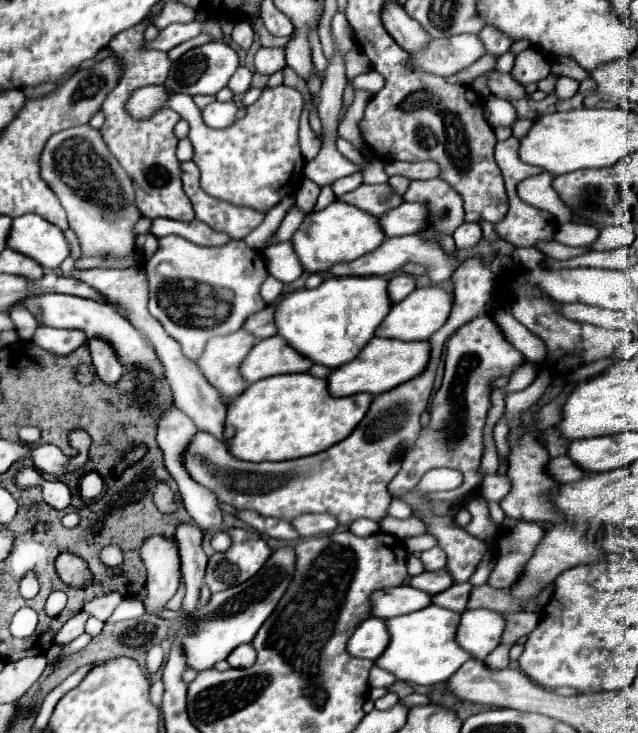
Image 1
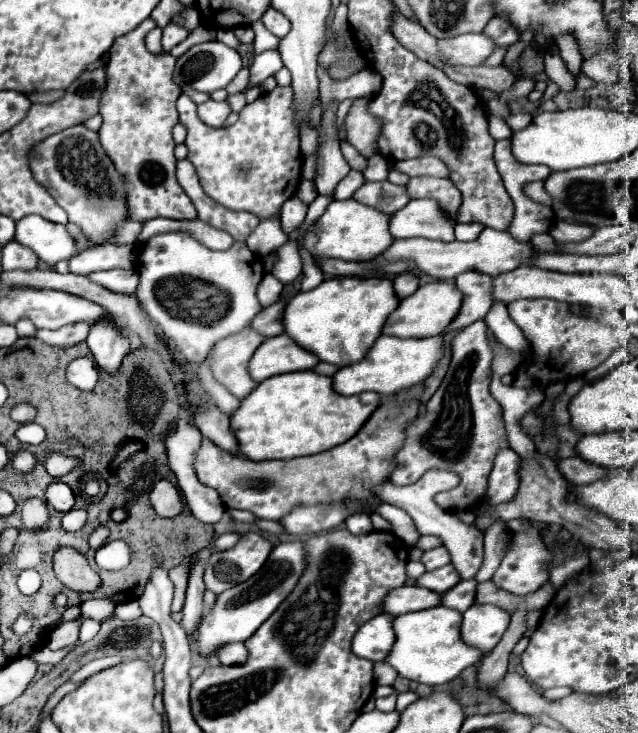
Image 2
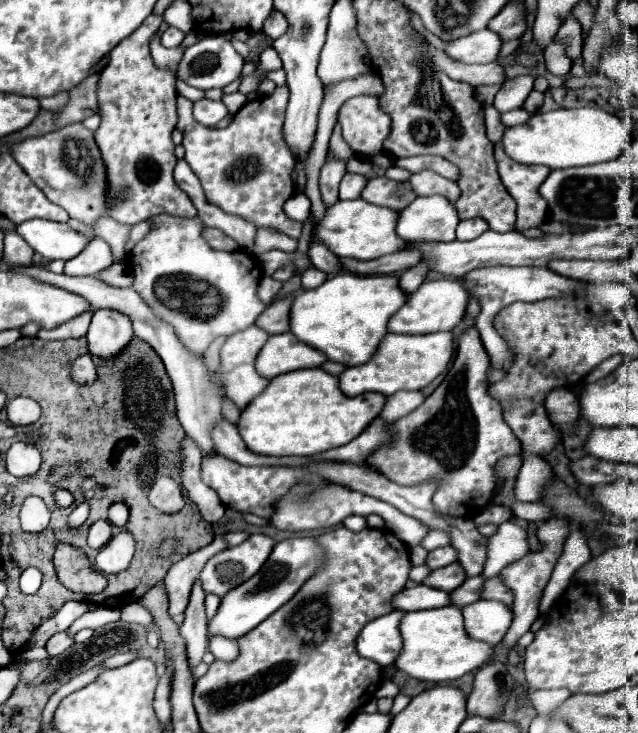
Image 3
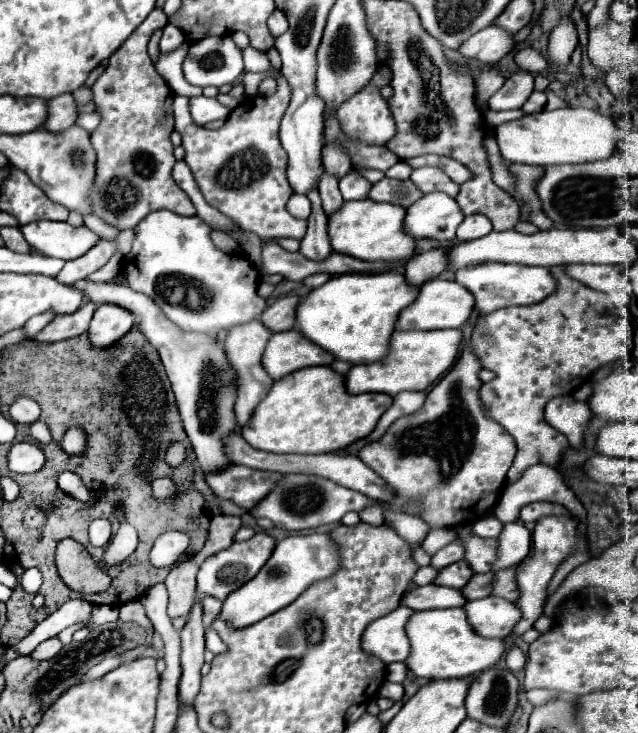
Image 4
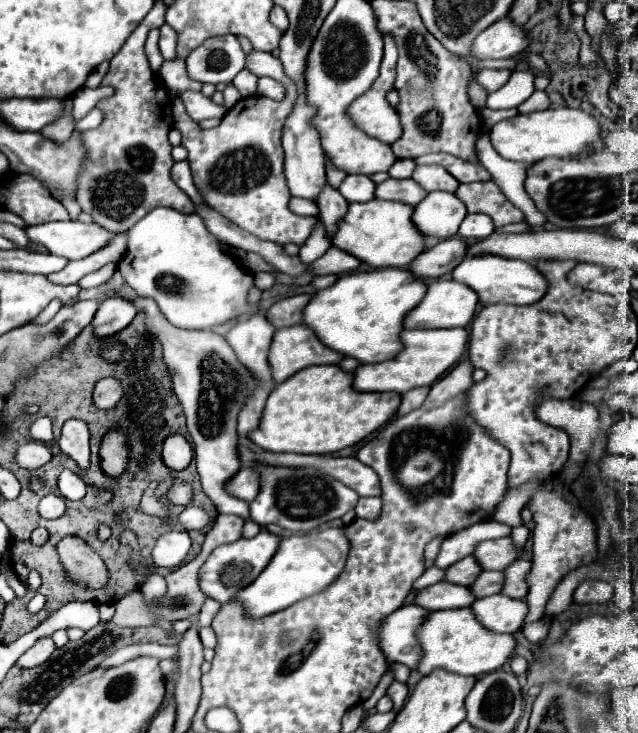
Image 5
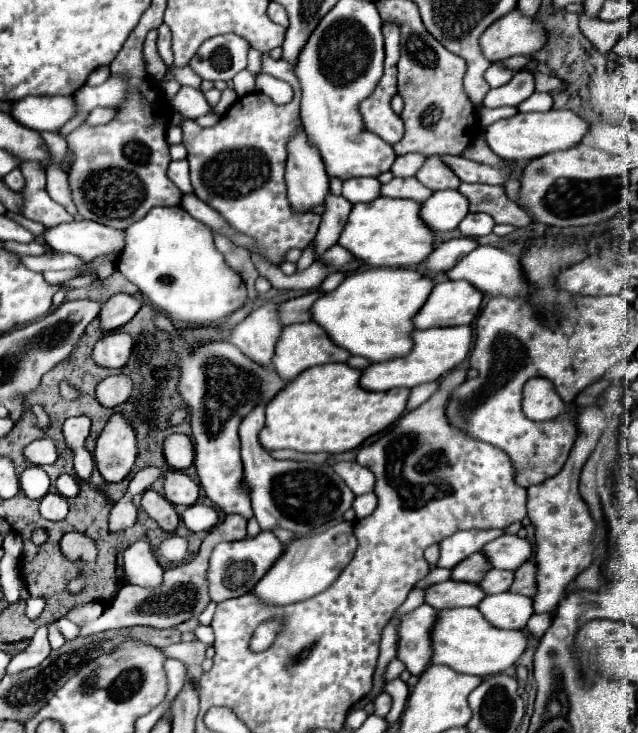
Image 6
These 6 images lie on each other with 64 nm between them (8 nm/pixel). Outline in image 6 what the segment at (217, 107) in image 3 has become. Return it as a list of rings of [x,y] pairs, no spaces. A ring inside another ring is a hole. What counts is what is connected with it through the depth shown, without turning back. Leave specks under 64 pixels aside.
[[[188,86],[180,88],[180,92],[174,96],[174,100],[170,100],[170,106],[174,112],[180,112],[182,116],[188,116],[192,120],[214,112],[212,106],[206,102],[204,94],[200,90],[188,88]]]

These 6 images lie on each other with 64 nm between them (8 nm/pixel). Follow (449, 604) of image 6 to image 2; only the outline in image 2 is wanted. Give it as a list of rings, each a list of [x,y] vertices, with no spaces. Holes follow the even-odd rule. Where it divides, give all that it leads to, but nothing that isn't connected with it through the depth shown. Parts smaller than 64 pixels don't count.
[[[400,586],[394,588],[388,596],[382,600],[382,612],[390,616],[400,616],[408,612],[426,610],[440,604],[440,594],[420,588],[420,586]]]

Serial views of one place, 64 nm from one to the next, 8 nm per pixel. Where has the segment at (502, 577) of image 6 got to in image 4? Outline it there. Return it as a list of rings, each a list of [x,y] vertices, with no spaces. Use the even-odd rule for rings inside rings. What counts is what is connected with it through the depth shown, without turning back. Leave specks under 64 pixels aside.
[[[488,572],[488,574],[474,574],[474,576],[470,578],[470,582],[462,588],[464,598],[466,598],[466,600],[486,598],[486,596],[490,594],[492,578],[494,578],[494,574],[492,574],[492,572]]]

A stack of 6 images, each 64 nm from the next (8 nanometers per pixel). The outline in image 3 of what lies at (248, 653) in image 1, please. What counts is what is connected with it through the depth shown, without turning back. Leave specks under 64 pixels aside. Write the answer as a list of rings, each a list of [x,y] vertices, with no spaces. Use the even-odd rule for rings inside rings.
[[[210,638],[210,646],[208,650],[218,658],[218,660],[234,660],[236,654],[240,654],[240,648],[234,640],[228,640],[228,638]]]

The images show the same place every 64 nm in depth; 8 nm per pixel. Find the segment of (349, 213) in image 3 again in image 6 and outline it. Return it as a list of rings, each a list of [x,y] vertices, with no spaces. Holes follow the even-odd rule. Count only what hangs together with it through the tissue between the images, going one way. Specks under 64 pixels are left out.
[[[376,198],[368,204],[352,206],[338,244],[350,250],[368,266],[418,266],[432,252],[432,232],[418,216],[420,204],[404,198]]]

